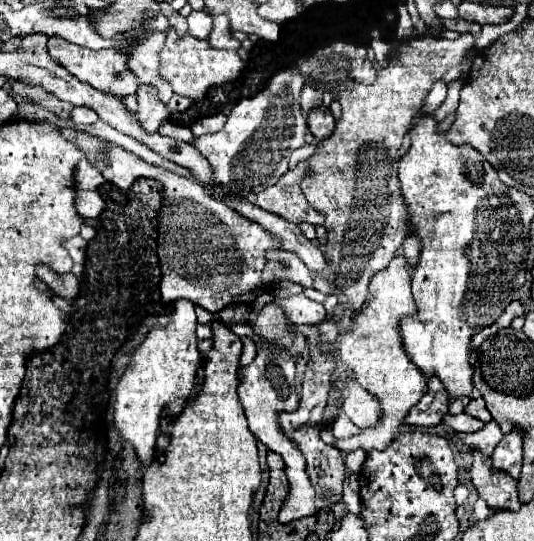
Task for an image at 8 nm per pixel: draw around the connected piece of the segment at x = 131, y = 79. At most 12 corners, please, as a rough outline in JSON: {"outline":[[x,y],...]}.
{"outline":[[58,36],[48,54],[74,78],[124,100],[138,78],[120,50],[86,50]]}

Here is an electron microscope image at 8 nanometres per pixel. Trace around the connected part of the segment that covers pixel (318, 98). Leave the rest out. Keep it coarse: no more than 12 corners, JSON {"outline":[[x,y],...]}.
{"outline":[[312,86],[302,88],[300,106],[308,114],[322,104],[322,92]]}

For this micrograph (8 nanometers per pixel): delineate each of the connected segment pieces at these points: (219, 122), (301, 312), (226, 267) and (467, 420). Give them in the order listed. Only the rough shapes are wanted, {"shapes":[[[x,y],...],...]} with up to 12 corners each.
{"shapes":[[[224,114],[200,118],[190,126],[194,136],[218,132],[226,122]],[[304,294],[274,298],[290,324],[322,324],[324,306]],[[70,128],[108,182],[162,185],[158,290],[210,314],[274,290],[280,238],[188,180]],[[466,412],[446,414],[444,424],[460,432],[476,432],[484,422]]]}

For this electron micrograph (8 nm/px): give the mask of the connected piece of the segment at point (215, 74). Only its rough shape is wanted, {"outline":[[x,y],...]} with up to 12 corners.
{"outline":[[168,30],[160,76],[176,94],[202,100],[236,80],[236,50]]}

